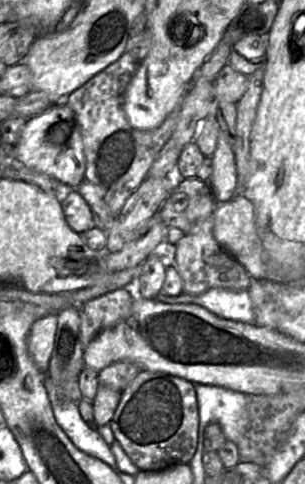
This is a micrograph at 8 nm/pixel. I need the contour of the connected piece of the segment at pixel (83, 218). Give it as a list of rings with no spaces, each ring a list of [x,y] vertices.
[[[72,189],[61,202],[68,226],[78,234],[95,226],[93,212],[77,189]]]

